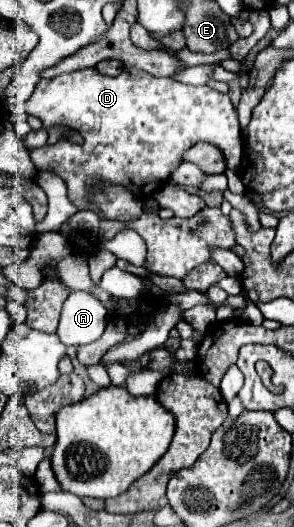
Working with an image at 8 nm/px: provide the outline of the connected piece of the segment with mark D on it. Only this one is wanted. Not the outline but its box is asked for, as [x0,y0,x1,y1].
[25,68,243,210]

